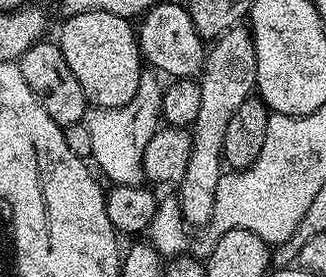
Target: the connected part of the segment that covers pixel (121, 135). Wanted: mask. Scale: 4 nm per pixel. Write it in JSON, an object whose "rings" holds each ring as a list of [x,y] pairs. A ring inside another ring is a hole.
{"rings":[[[141,72],[138,91],[134,91],[134,99],[130,99],[130,103],[126,103],[120,109],[92,107],[84,115],[82,123],[86,131],[90,131],[92,143],[91,160],[96,161],[95,168],[101,174],[104,172],[112,185],[140,185],[145,180],[146,143],[150,143],[162,121],[160,108],[164,98],[164,85],[159,79],[161,80],[155,72]]]}

